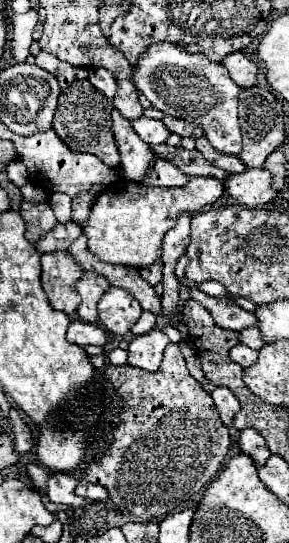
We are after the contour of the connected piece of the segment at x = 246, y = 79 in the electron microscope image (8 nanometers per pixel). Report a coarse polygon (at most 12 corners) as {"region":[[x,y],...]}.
{"region":[[245,53],[225,57],[229,69],[239,87],[257,83],[259,67]]}

